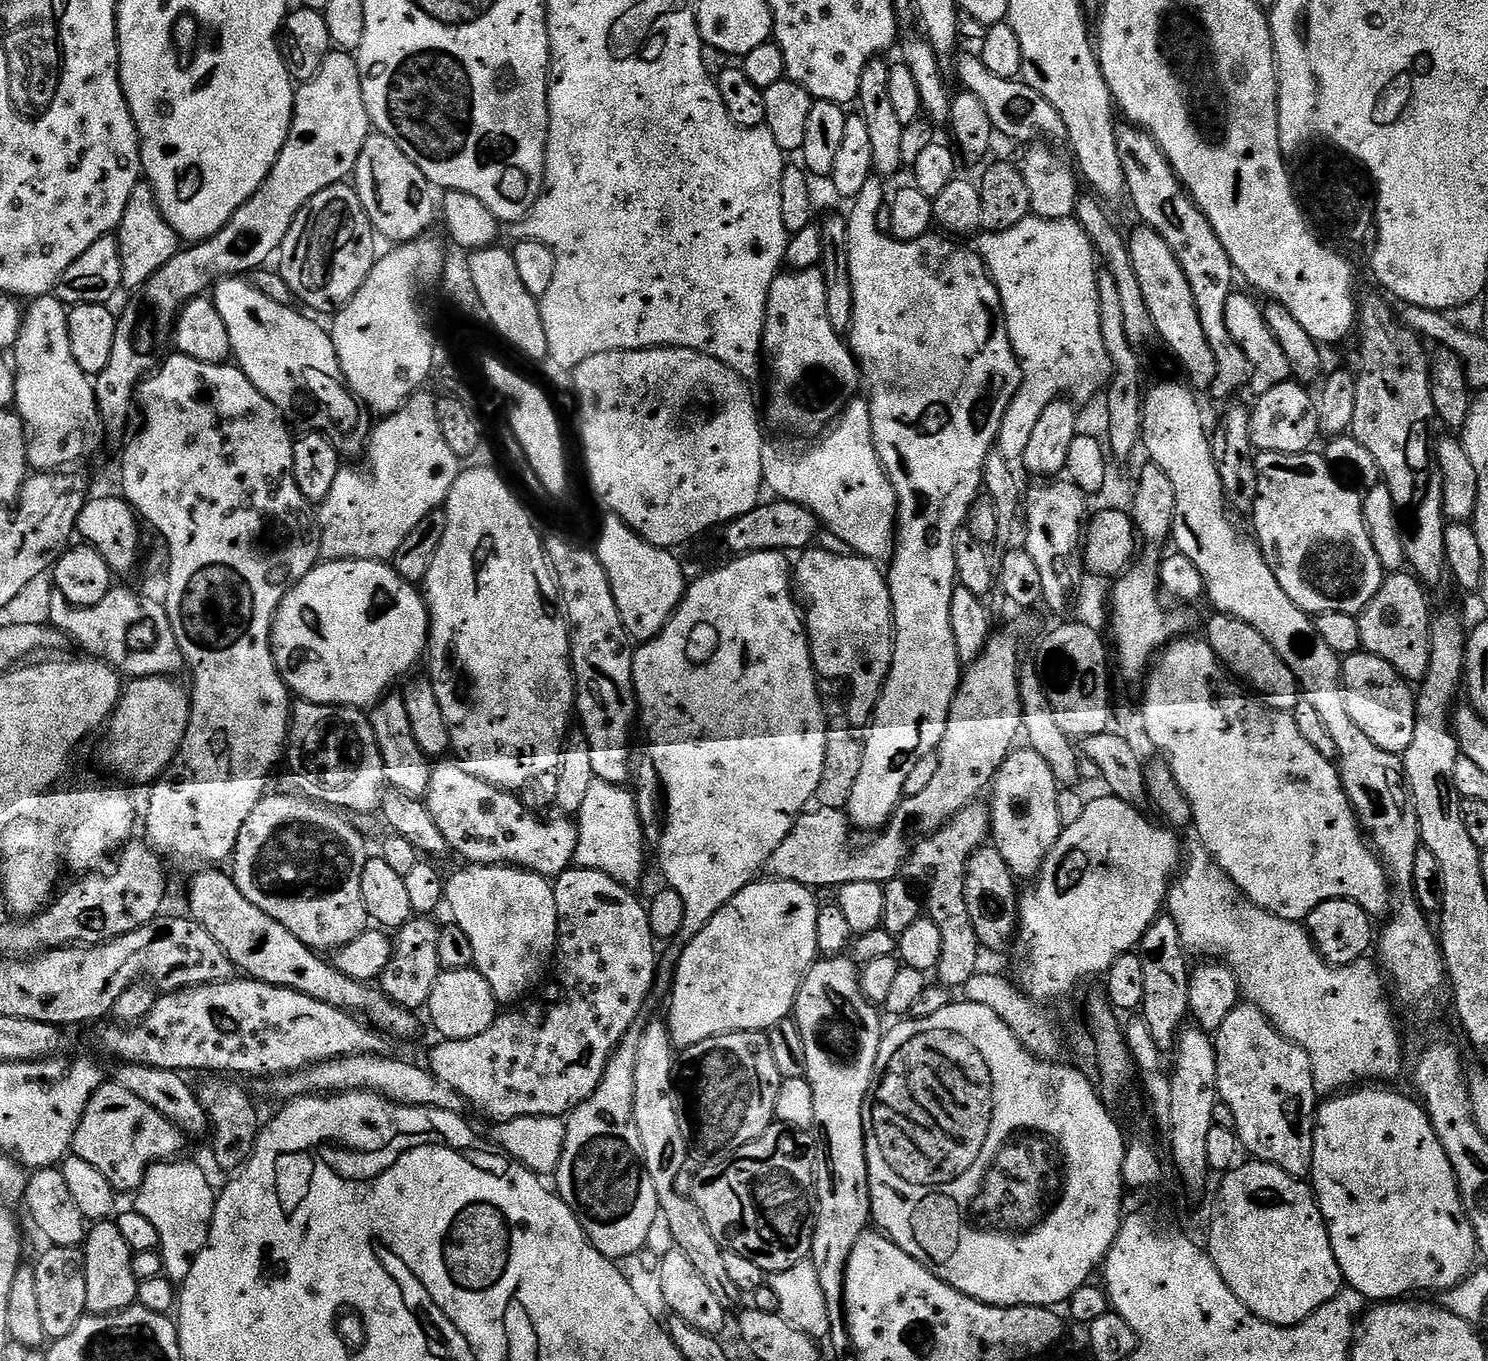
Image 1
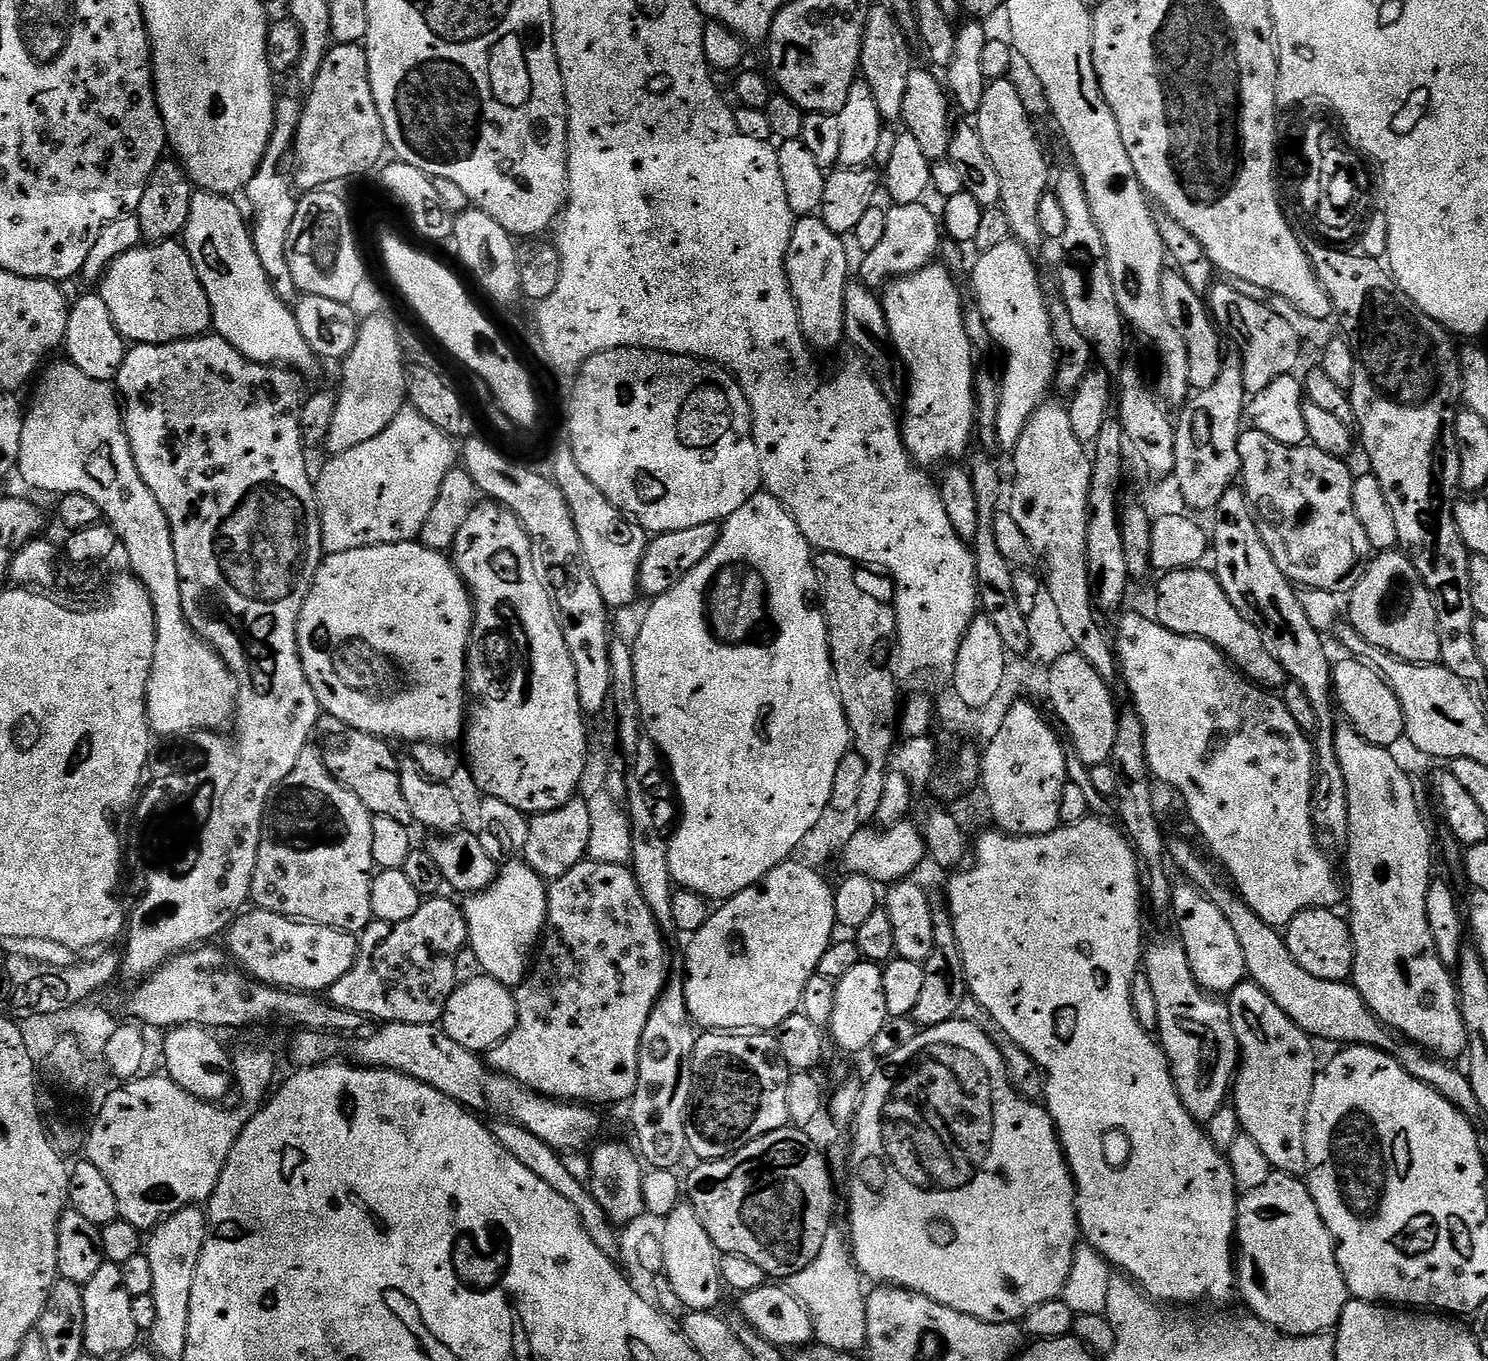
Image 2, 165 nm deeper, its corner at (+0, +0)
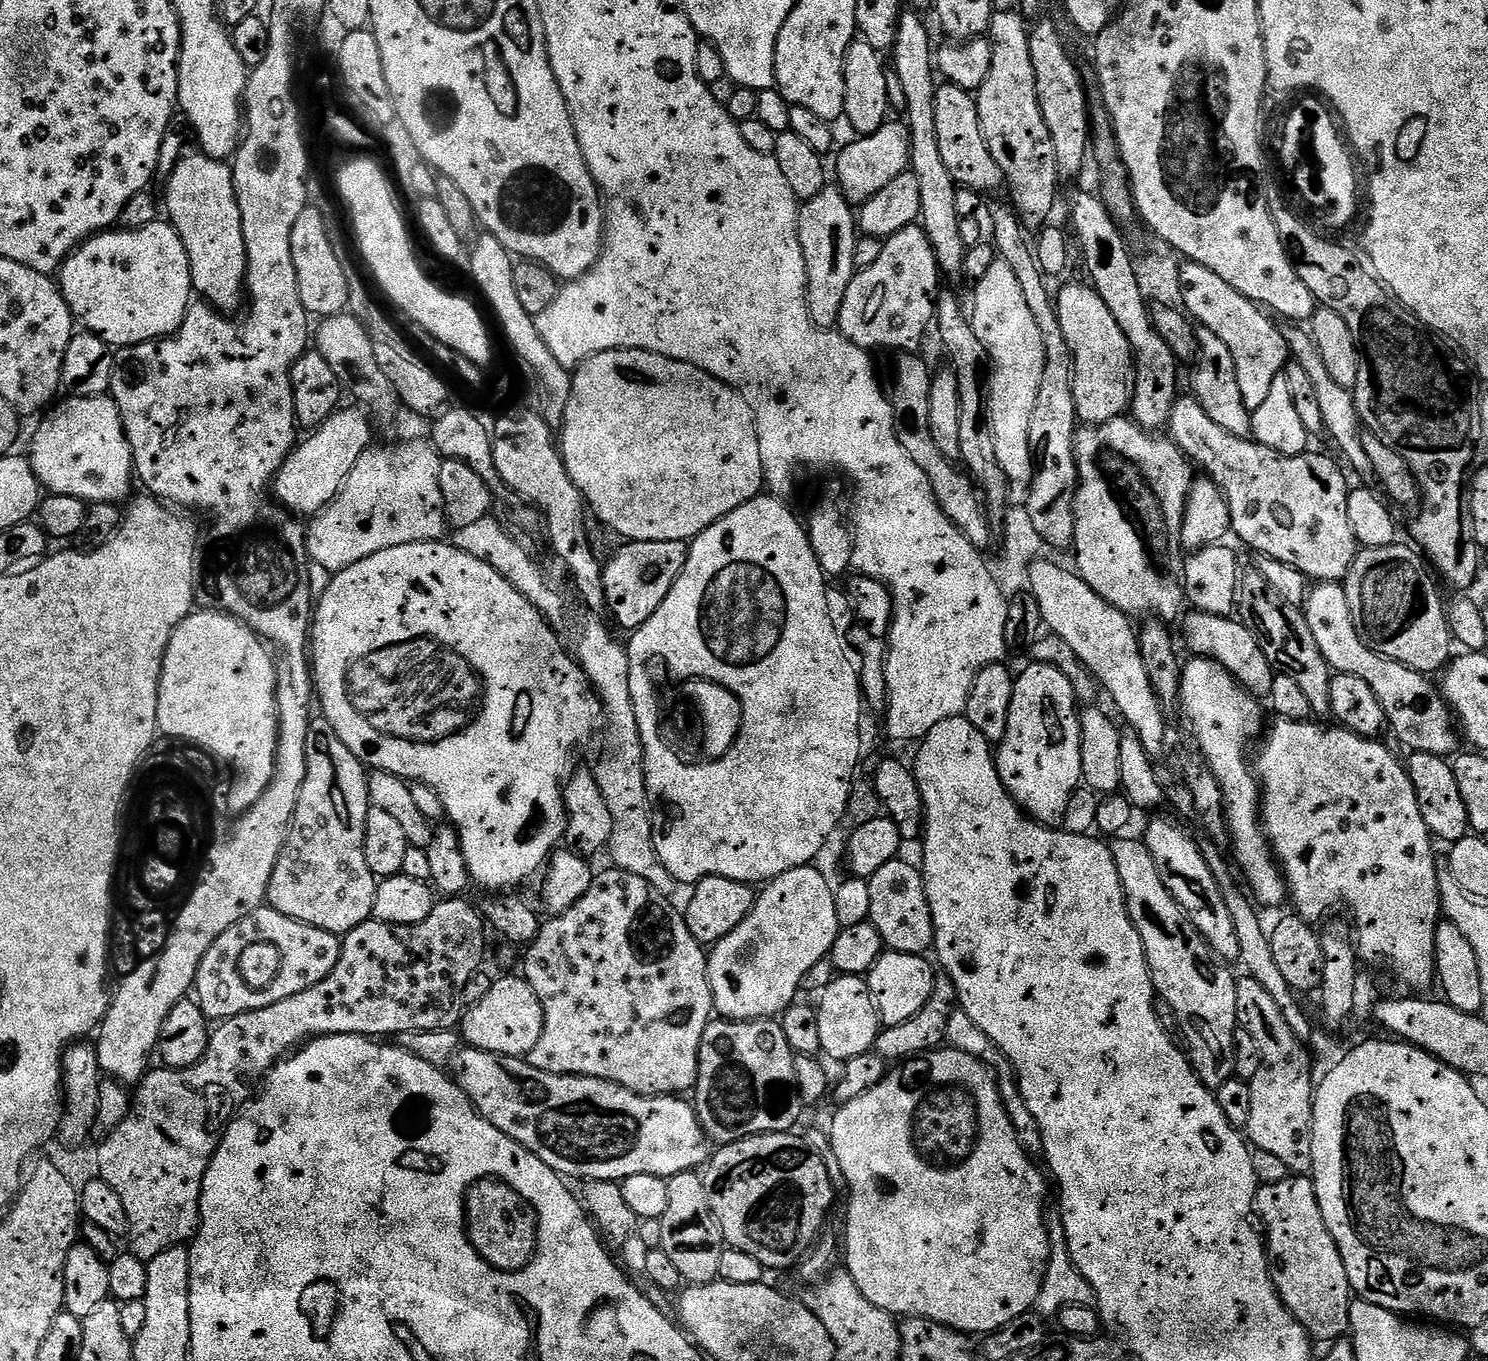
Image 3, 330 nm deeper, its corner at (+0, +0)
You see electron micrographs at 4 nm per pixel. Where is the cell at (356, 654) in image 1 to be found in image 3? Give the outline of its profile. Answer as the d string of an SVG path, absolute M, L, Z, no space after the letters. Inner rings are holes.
M431 540L430 542L418 542L417 544L407 544L406 546L390 546L390 550L378 550L378 554L370 554L370 558L362 558L362 562L354 562L346 570L335 573L329 580L332 581L325 586L324 593L321 596L319 593L318 599L315 601L310 629L310 671L314 681L314 696L318 701L319 711L320 708L324 711L321 712L323 719L328 720L330 726L334 726L334 734L338 734L338 738L342 738L342 742L346 742L346 750L350 750L350 754L358 757L361 764L378 772L389 772L395 776L401 776L403 780L409 782L419 782L430 786L430 790L434 790L434 794L438 794L438 798L442 798L442 806L444 807L447 823L455 828L460 836L460 845L464 851L468 874L473 885L481 884L482 887L489 888L492 891L489 893L492 894L504 894L509 890L516 890L516 887L523 880L530 879L536 871L539 873L547 865L548 857L557 851L559 844L556 843L561 843L564 840L564 826L566 823L564 815L564 785L574 768L572 755L595 734L596 727L599 724L601 727L602 724L602 709L596 689L592 687L592 684L586 678L586 674L570 655L568 649L565 648L564 643L560 641L556 629L544 619L544 615L520 591L512 586L498 570L486 562L471 557L468 553L464 553L462 549L456 548L452 542Z

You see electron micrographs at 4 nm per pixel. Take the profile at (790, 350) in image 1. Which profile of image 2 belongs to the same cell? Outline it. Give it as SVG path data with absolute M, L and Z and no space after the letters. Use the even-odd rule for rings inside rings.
M819 215L799 217L792 225L792 237L784 269L788 275L788 285L792 291L792 297L796 299L804 338L816 350L836 348L840 343L843 345L846 340L844 335L844 299L850 276L848 276L848 252L844 249L844 244L845 241L838 234L834 234L830 230L830 226L826 226L826 222L821 220Z

